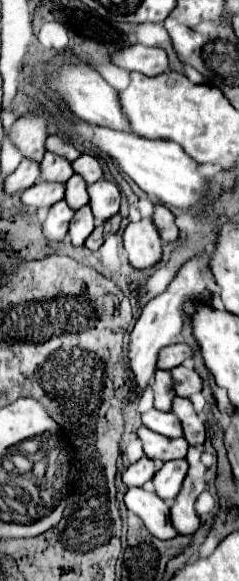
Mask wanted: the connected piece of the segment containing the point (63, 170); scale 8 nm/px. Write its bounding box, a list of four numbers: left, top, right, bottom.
[41,153,73,183]

